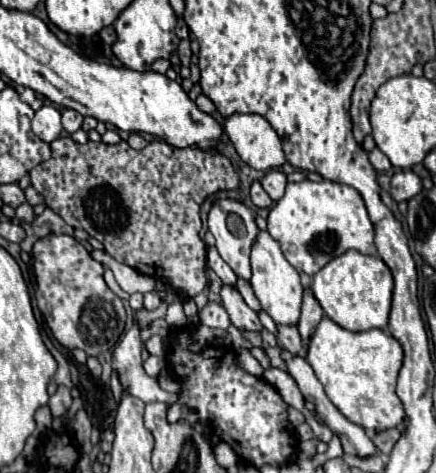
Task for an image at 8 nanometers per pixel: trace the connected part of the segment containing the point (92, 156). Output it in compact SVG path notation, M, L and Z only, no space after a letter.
M67 138L51 142L51 158L35 166L31 174L33 188L45 198L45 204L59 214L69 226L89 232L103 242L107 254L155 280L169 278L171 286L181 288L187 298L197 296L205 284L205 242L199 238L201 202L217 190L239 186L235 166L219 150L175 148L167 142L153 140L143 150L133 150L127 142L109 146L105 142L87 142L85 146Z

